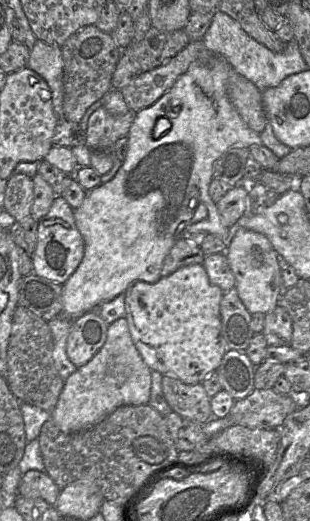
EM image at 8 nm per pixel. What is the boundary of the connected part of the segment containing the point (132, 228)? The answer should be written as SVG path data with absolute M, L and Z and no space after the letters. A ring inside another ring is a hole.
M214 59L214 61L208 64L192 64L188 70L176 80L174 85L154 104L136 112L134 121L127 135L127 153L116 175L109 182L100 184L90 191L86 191L82 205L73 211L76 226L82 235L85 248L81 263L62 286L62 313L64 315L77 319L84 313L96 310L101 304L111 301L119 294L124 293L133 281L144 281L147 283L157 282L162 277L161 269L164 259L183 232L203 231L212 233L225 239L228 243L230 228L223 225L216 203L213 202L208 193L210 182L213 179L214 163L232 147L249 149L253 145L263 144L260 134L247 126L228 97L227 81L231 70L233 70L231 65L225 59ZM157 125L161 126L161 134L156 138L153 133Z

